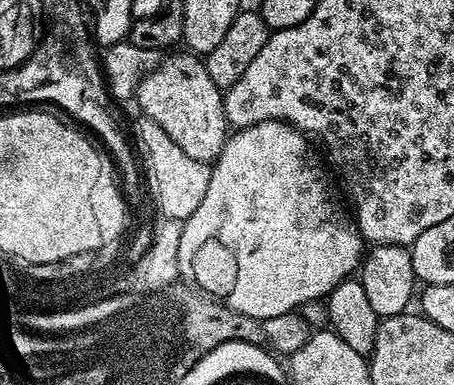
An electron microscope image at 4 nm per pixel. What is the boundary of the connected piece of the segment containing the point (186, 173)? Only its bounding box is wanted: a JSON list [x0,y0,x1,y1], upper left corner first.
[129,115,211,222]

